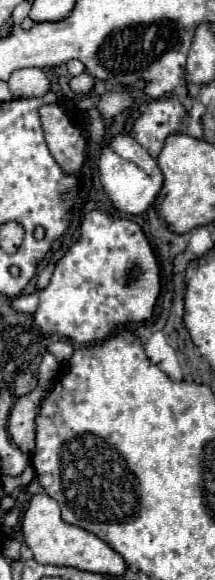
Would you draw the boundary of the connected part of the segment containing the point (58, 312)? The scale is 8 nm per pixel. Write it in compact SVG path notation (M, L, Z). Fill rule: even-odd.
M88 212L82 220L78 242L70 246L66 256L56 264L48 286L40 292L40 304L34 314L32 326L24 328L24 332L16 336L16 342L20 348L30 348L48 334L58 334L78 344L100 342L122 324L152 320L160 288L160 264L142 228L126 218L112 220L104 212Z

